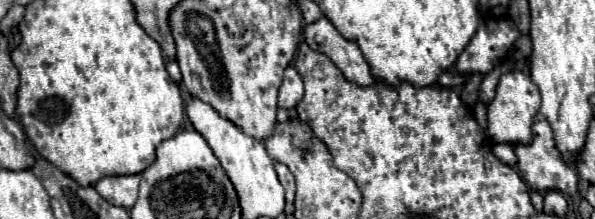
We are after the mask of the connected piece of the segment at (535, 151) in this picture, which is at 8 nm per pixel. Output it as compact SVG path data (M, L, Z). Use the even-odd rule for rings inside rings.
M536 121L532 125L532 143L530 145L516 145L514 147L516 157L518 157L518 169L520 175L524 177L524 181L534 189L534 191L552 191L558 189L566 195L574 195L576 193L576 183L578 183L578 175L576 171L562 159L554 135L552 135L552 127L548 125L548 121Z

